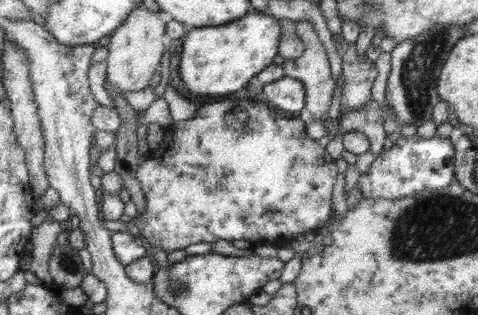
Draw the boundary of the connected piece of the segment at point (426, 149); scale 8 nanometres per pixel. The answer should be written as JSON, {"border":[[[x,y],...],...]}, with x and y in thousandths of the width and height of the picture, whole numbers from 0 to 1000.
{"border":[[[874,425],[839,432],[816,473],[801,476],[785,498],[772,543],[751,562],[747,597],[764,625],[808,635],[843,632],[877,610],[933,597],[952,568],[948,492],[952,476],[939,435],[927,438],[916,425],[895,441]]]}

